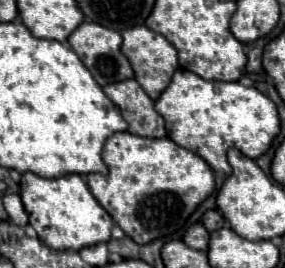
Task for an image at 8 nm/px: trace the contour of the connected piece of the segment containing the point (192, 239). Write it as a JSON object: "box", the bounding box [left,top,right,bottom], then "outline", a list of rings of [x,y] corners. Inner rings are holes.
{"box":[183,224,209,250],"outline":[[[193,224],[193,226],[187,228],[187,232],[183,234],[183,242],[185,242],[189,248],[195,248],[195,250],[207,250],[209,232],[203,228],[203,224]]]}

